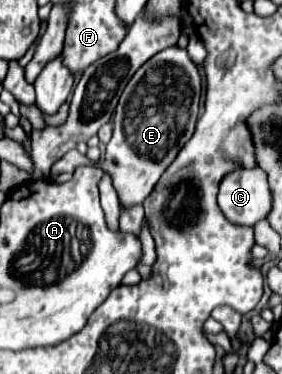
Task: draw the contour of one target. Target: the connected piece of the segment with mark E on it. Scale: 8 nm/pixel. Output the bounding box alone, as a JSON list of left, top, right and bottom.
[100,45,202,207]

